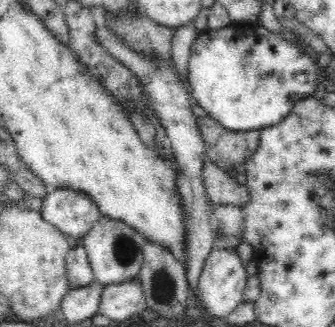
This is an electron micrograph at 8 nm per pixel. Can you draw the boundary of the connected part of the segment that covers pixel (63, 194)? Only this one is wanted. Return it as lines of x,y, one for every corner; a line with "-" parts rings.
69,188
48,189
40,212
45,222
75,238
83,237
102,217
89,195

